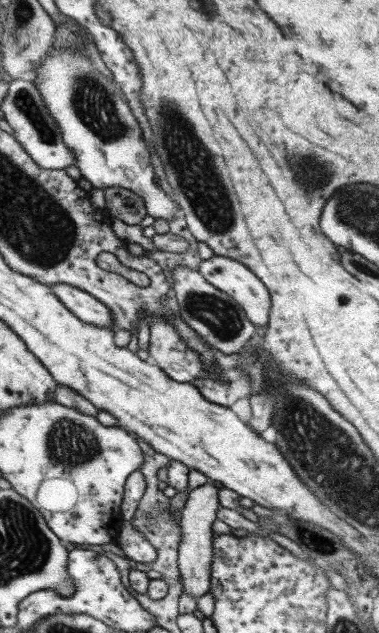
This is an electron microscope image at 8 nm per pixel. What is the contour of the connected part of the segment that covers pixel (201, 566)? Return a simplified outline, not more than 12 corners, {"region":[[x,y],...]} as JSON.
{"region":[[208,480],[180,510],[178,572],[196,600],[210,588],[218,488]]}

